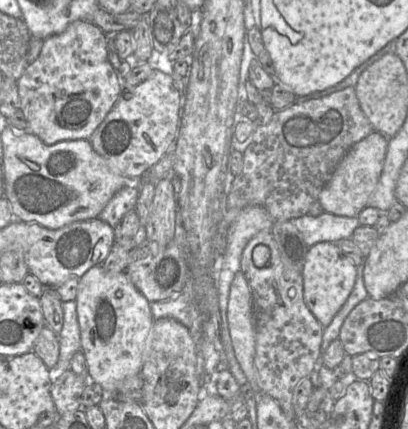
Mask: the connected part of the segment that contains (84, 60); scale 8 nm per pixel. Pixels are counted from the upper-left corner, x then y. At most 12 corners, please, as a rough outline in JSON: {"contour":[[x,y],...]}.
{"contour":[[89,20],[46,38],[17,85],[47,145],[89,140],[123,91]]}

